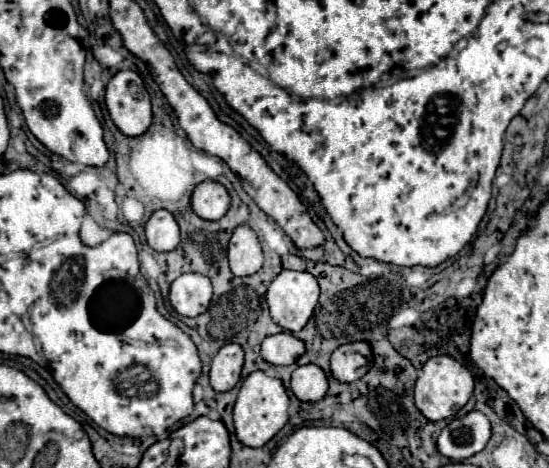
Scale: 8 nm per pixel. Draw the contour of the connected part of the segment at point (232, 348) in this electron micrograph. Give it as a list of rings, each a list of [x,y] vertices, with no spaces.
[[[227,343],[211,361],[211,387],[215,391],[229,391],[237,385],[243,367],[243,349],[237,343]]]

